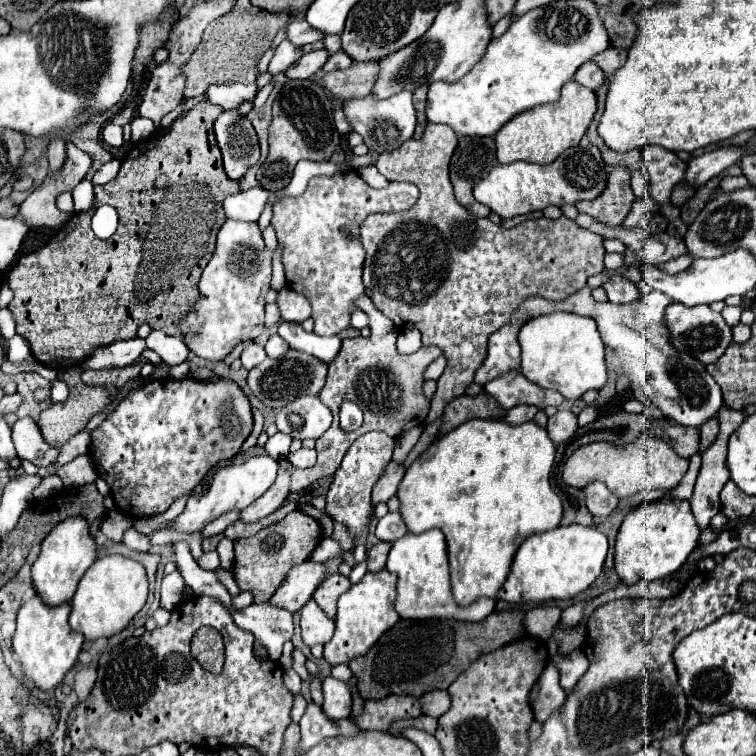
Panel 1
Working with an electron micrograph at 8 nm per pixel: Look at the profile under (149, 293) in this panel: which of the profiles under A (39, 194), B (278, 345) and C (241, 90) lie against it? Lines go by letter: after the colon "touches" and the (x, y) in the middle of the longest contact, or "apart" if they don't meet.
A: touches (64, 223)
B: apart
C: touches (214, 103)

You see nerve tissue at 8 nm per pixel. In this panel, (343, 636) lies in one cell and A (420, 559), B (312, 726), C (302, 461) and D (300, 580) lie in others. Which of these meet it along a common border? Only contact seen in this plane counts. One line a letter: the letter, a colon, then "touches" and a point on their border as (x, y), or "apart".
A: touches (395, 591)
B: apart
C: apart
D: apart

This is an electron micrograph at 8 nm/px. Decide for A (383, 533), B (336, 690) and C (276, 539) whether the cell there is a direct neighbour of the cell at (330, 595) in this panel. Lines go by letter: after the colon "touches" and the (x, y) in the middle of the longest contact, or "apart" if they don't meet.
A: apart
B: apart
C: apart

